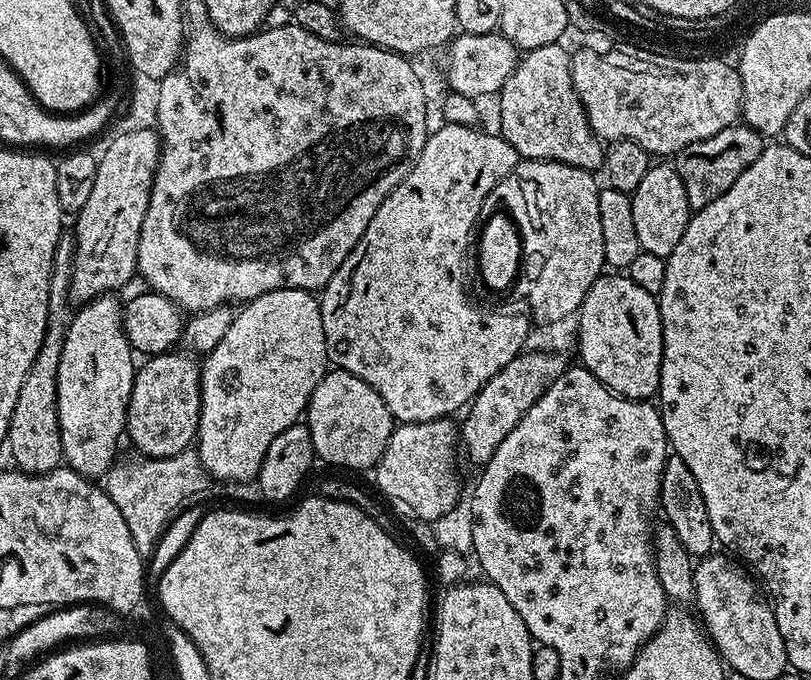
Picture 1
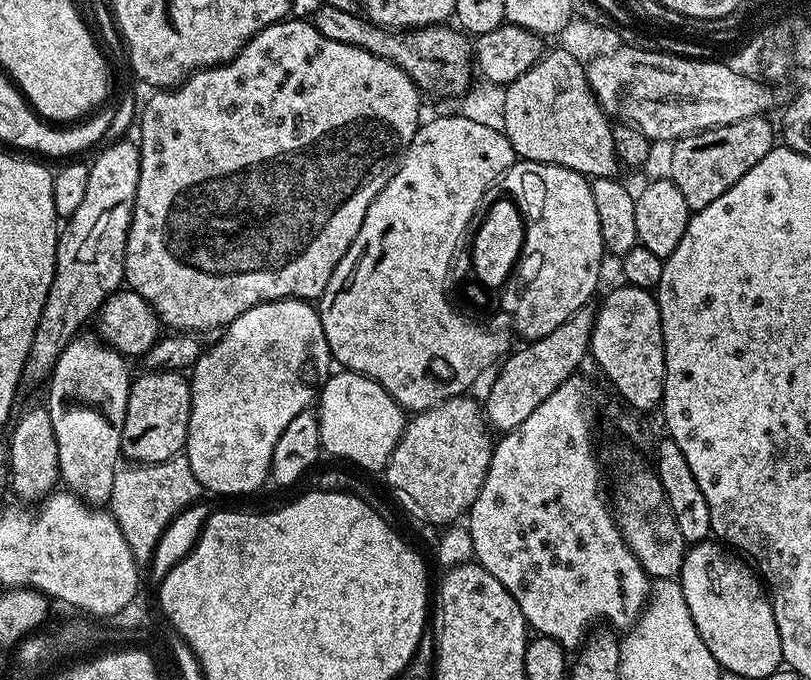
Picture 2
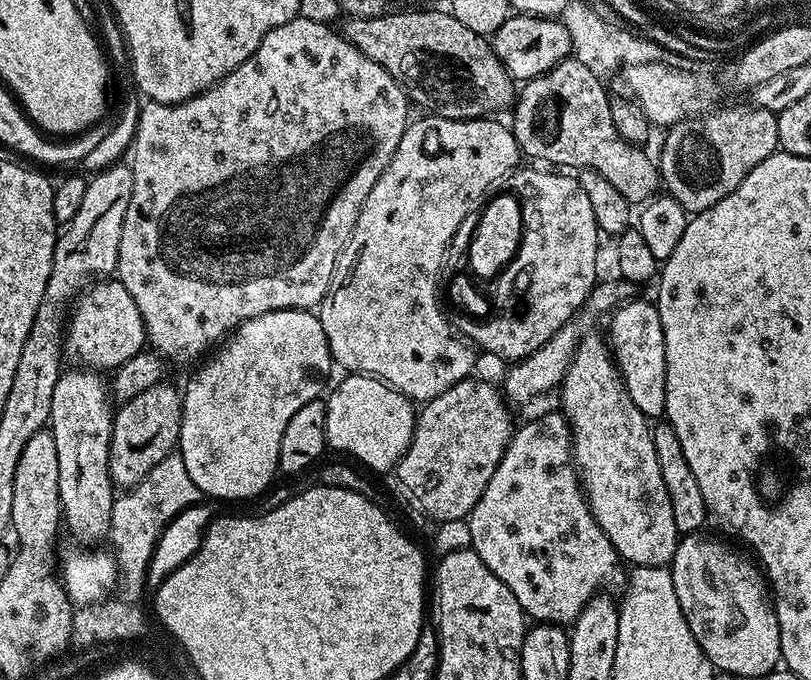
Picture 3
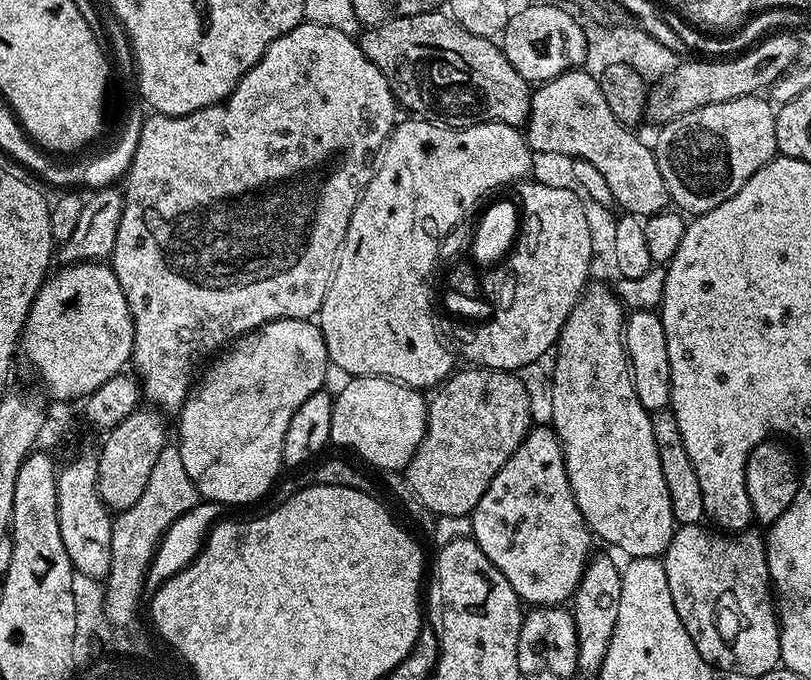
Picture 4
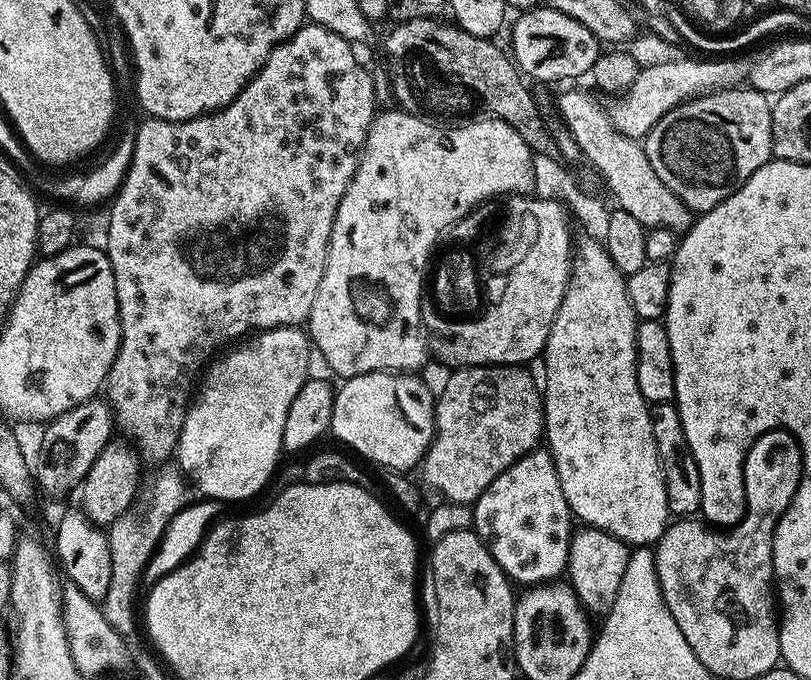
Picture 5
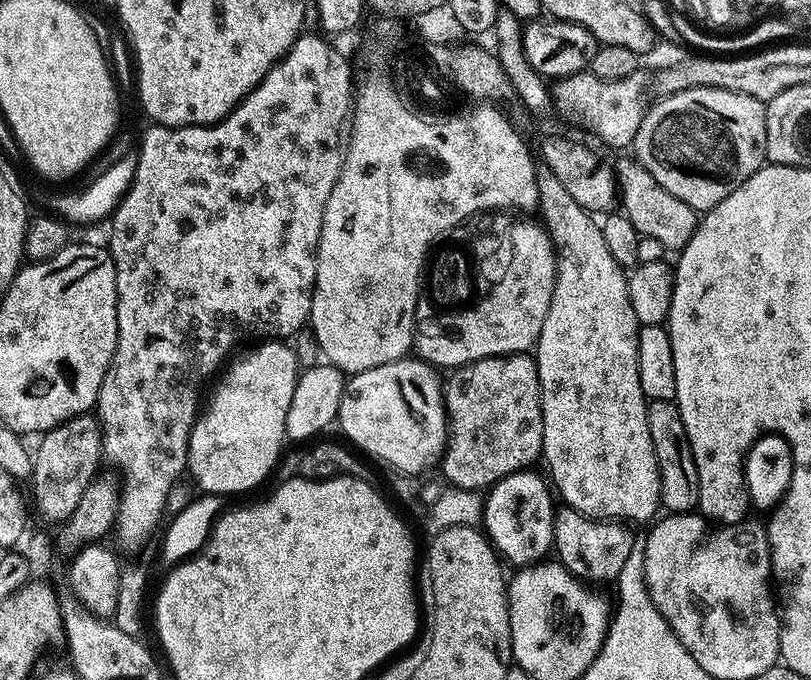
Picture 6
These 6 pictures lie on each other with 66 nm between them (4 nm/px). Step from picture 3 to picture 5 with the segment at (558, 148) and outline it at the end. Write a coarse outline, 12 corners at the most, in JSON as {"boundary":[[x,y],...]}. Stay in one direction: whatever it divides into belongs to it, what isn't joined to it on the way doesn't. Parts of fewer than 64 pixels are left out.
{"boundary":[[588,92],[560,116],[615,203],[648,230],[692,227],[692,209],[658,178],[643,143]]}

